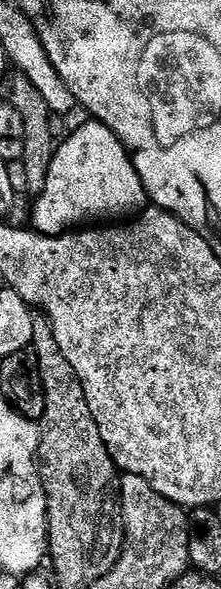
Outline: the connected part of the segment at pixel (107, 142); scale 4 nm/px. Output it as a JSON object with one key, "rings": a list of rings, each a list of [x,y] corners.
{"rings":[[[88,122],[78,131],[70,130],[53,154],[47,181],[33,207],[31,227],[41,235],[64,235],[70,229],[92,224],[92,219],[121,221],[126,216],[136,217],[149,203],[130,151],[110,127]]]}

